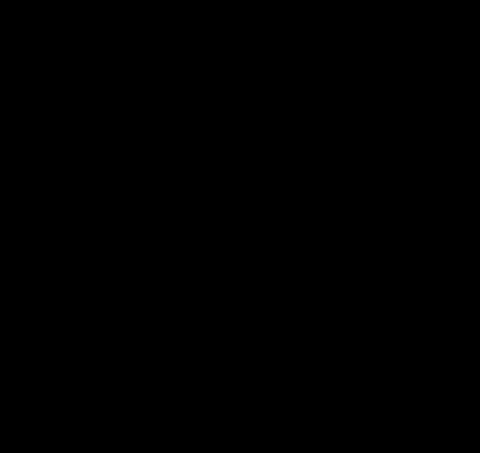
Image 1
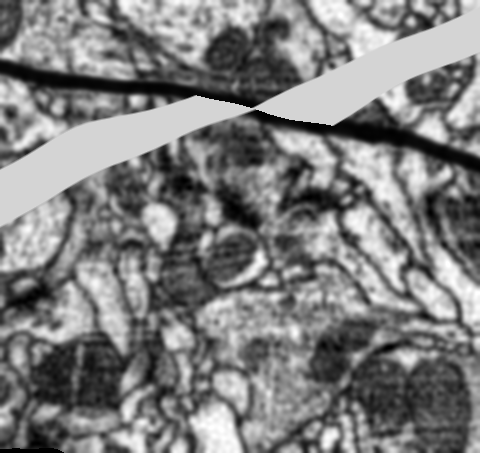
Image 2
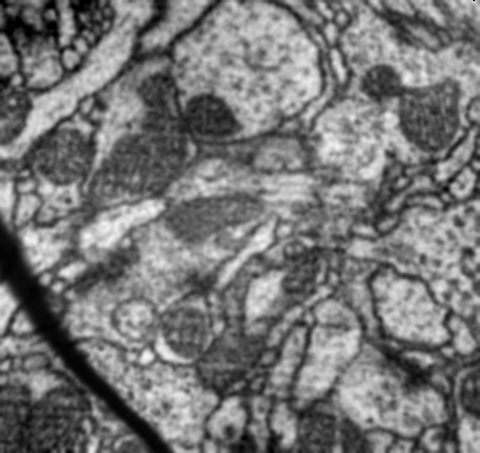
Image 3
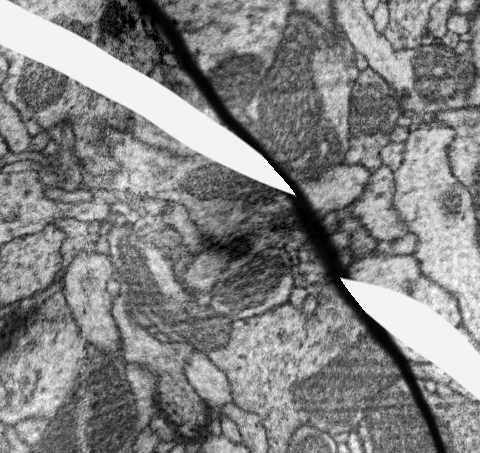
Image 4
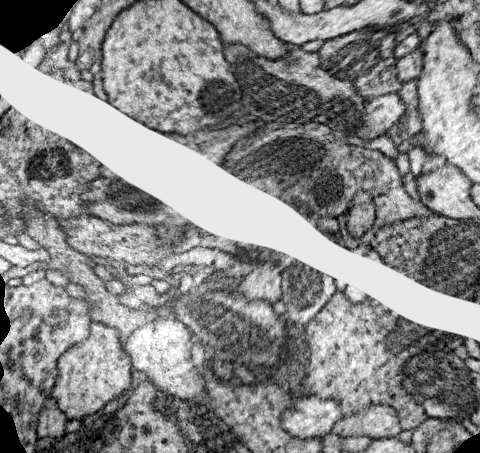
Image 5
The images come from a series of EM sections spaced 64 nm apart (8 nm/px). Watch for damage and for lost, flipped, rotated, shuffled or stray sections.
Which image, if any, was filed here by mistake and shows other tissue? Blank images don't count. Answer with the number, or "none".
none

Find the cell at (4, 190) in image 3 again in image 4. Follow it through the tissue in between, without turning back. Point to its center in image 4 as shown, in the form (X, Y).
(440, 209)

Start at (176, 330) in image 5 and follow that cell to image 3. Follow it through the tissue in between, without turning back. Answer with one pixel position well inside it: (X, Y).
(336, 338)

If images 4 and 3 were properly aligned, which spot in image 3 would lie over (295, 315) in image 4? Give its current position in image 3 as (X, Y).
(145, 370)

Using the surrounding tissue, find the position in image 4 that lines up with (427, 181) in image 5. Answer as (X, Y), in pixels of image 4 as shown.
(371, 272)

